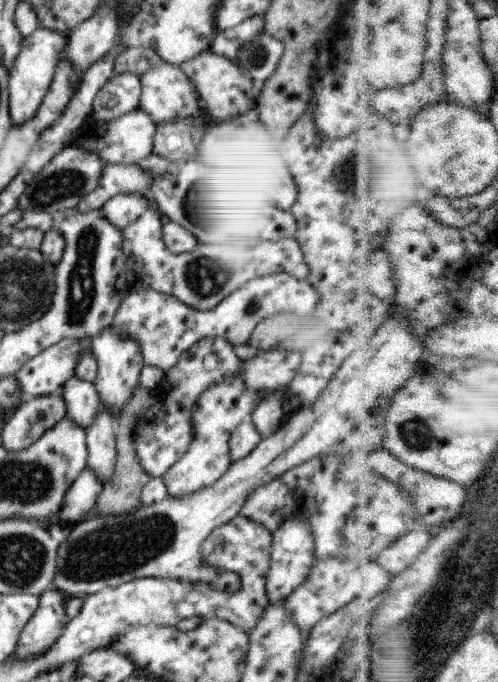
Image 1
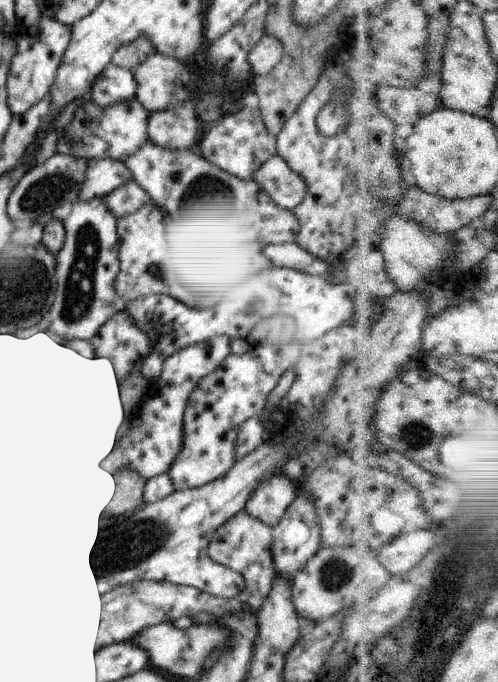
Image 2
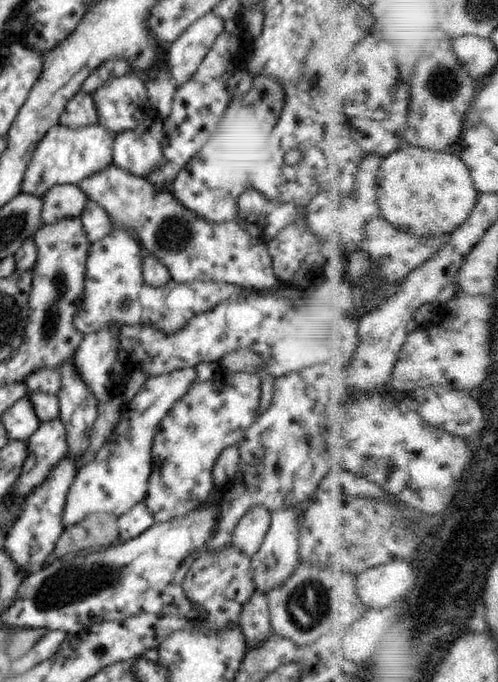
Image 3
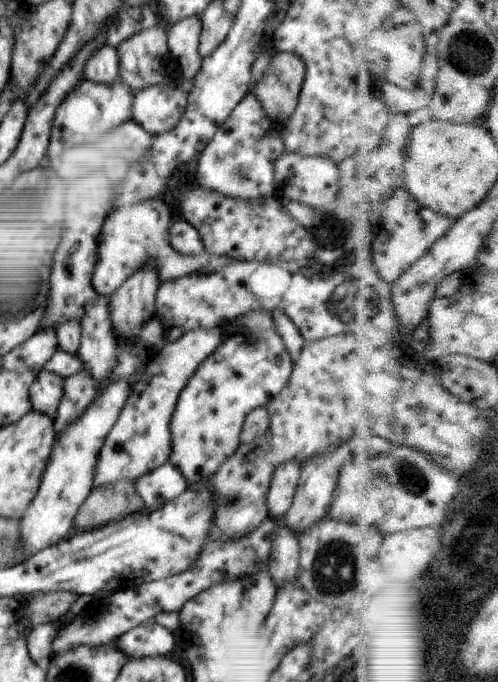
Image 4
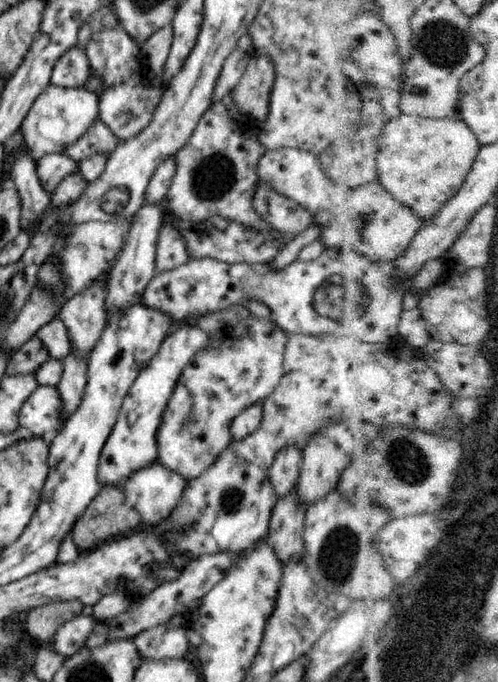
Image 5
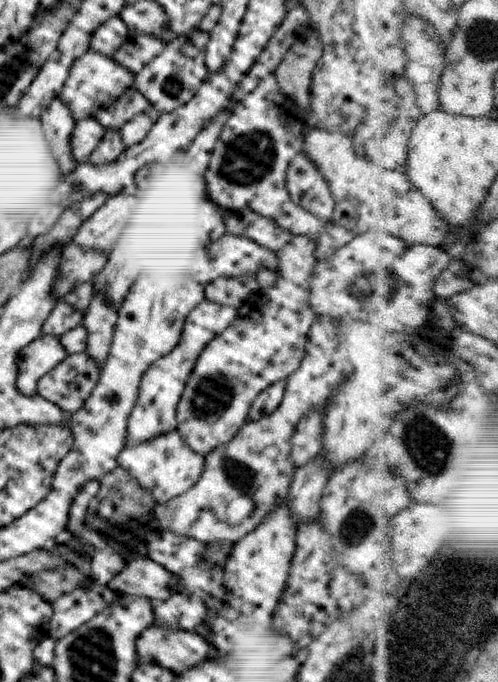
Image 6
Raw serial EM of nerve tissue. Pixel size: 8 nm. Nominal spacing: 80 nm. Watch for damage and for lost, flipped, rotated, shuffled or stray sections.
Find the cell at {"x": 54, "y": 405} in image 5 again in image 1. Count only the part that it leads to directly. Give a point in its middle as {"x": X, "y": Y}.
{"x": 43, "y": 376}

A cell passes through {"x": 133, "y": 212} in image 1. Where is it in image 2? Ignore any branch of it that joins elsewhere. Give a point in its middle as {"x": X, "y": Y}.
{"x": 124, "y": 202}

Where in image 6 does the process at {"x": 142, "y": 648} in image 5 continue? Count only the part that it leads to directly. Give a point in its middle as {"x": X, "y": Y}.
{"x": 181, "y": 612}

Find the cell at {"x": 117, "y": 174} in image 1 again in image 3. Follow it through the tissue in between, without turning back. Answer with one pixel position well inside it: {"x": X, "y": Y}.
{"x": 63, "y": 202}

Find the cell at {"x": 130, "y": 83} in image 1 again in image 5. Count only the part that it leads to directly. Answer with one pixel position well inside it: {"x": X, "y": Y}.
{"x": 73, "y": 70}

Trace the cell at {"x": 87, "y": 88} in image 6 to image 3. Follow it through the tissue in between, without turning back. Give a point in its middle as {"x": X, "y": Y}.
{"x": 68, "y": 155}

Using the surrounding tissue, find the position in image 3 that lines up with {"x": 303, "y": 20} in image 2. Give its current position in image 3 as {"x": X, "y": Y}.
{"x": 273, "y": 53}

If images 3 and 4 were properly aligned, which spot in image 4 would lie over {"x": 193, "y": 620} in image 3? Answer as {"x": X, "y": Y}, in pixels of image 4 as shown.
{"x": 218, "y": 586}

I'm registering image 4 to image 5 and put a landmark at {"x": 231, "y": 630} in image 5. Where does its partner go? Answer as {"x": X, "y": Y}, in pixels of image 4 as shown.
{"x": 223, "y": 626}

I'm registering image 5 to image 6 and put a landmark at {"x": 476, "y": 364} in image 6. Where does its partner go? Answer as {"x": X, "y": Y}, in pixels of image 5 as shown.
{"x": 451, "y": 369}

